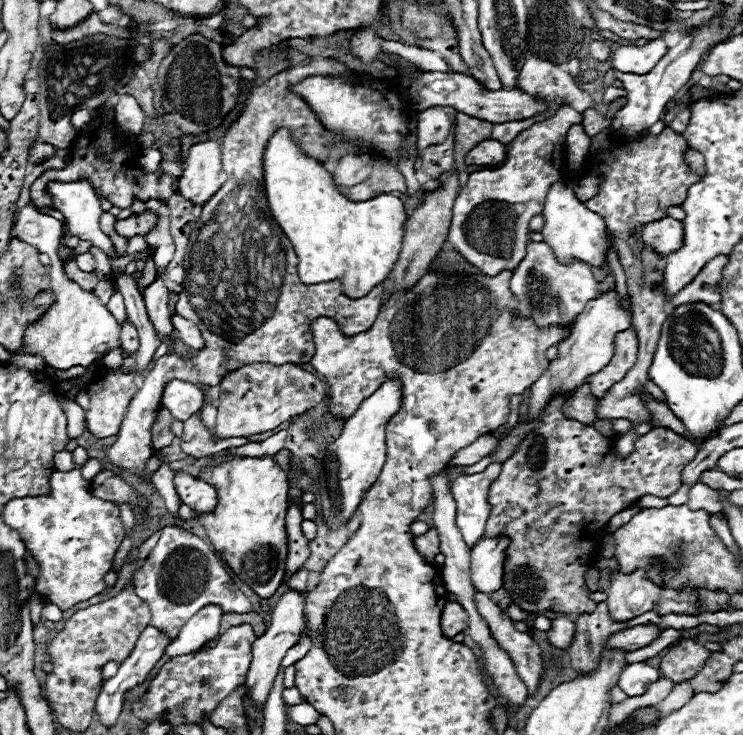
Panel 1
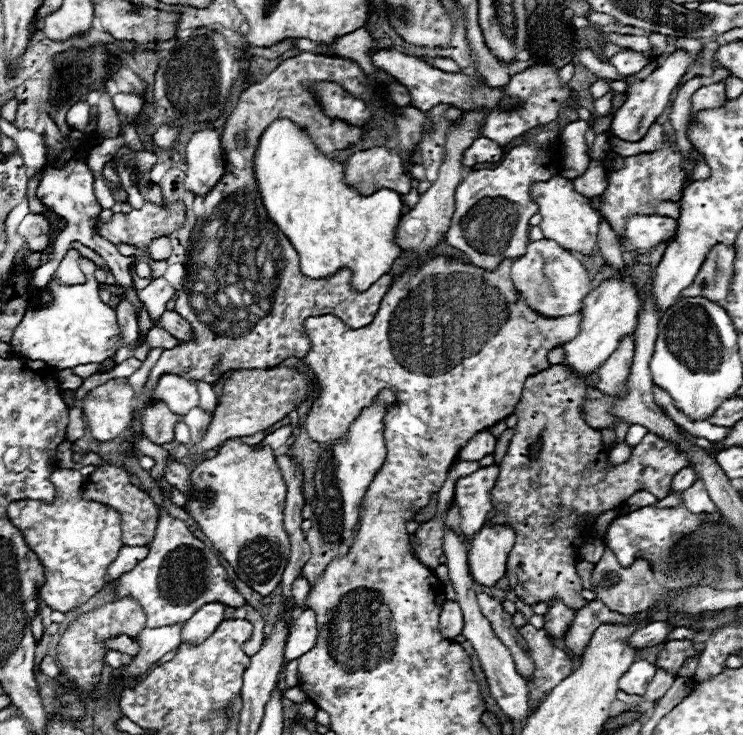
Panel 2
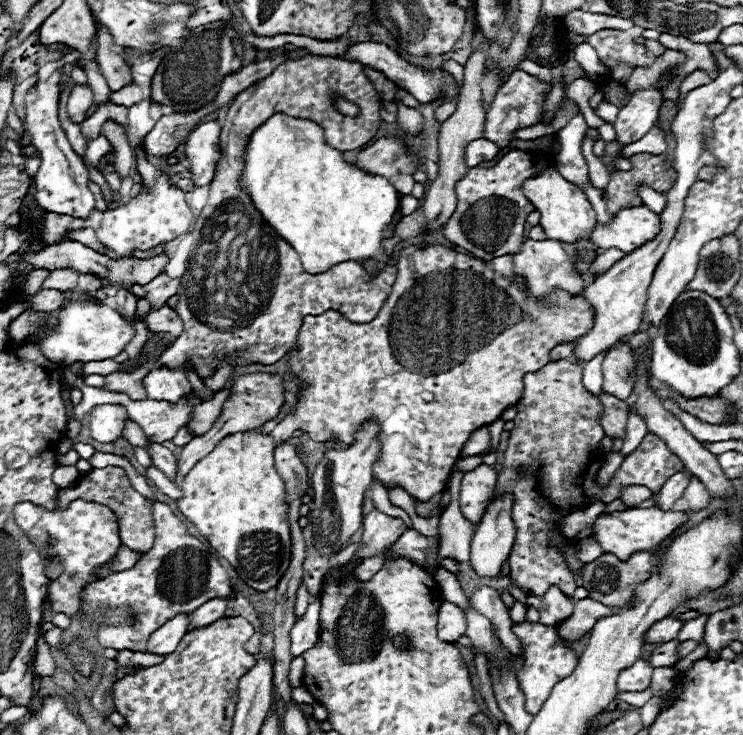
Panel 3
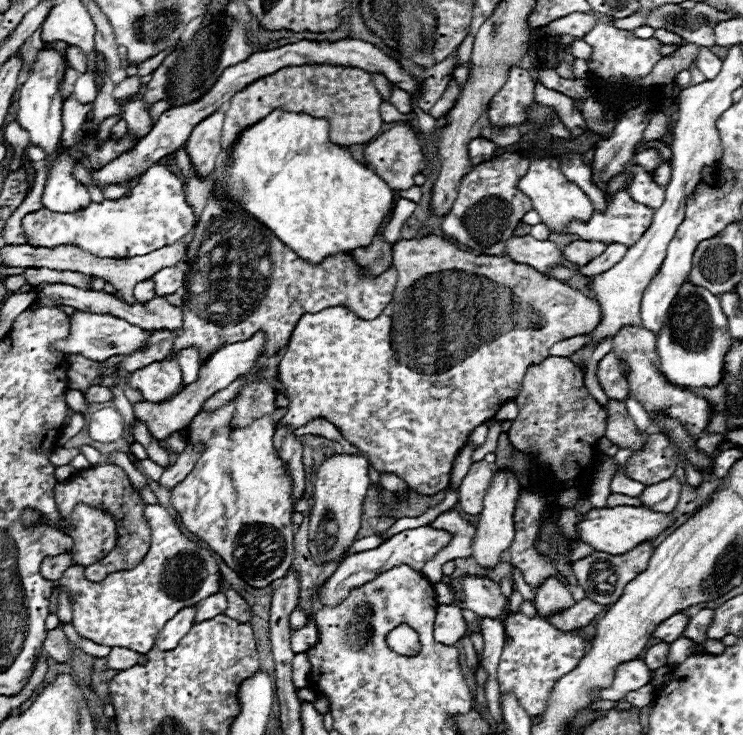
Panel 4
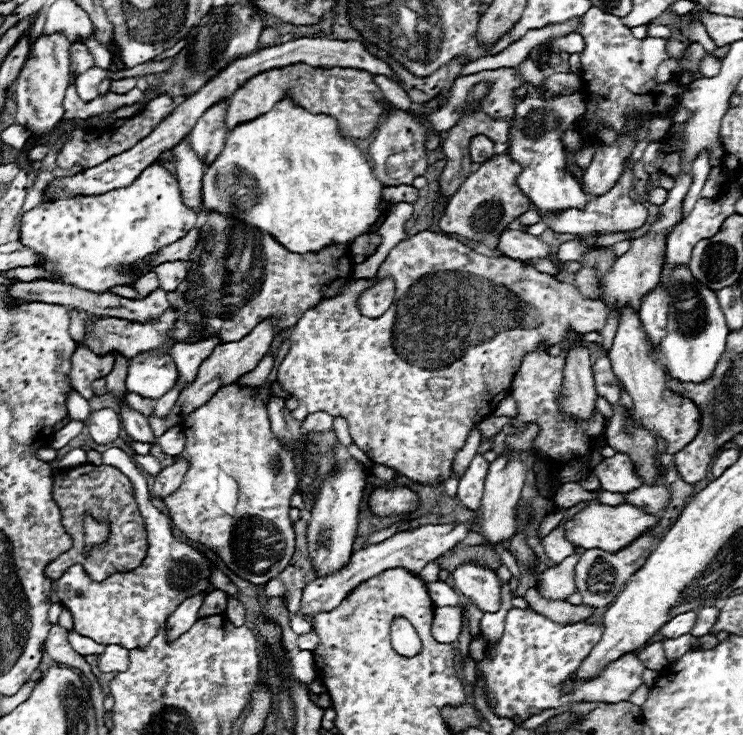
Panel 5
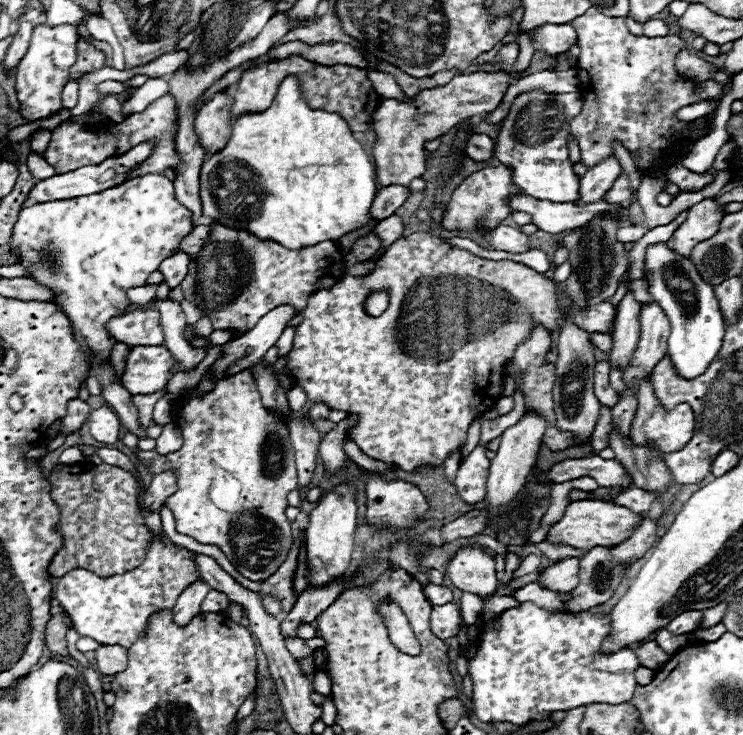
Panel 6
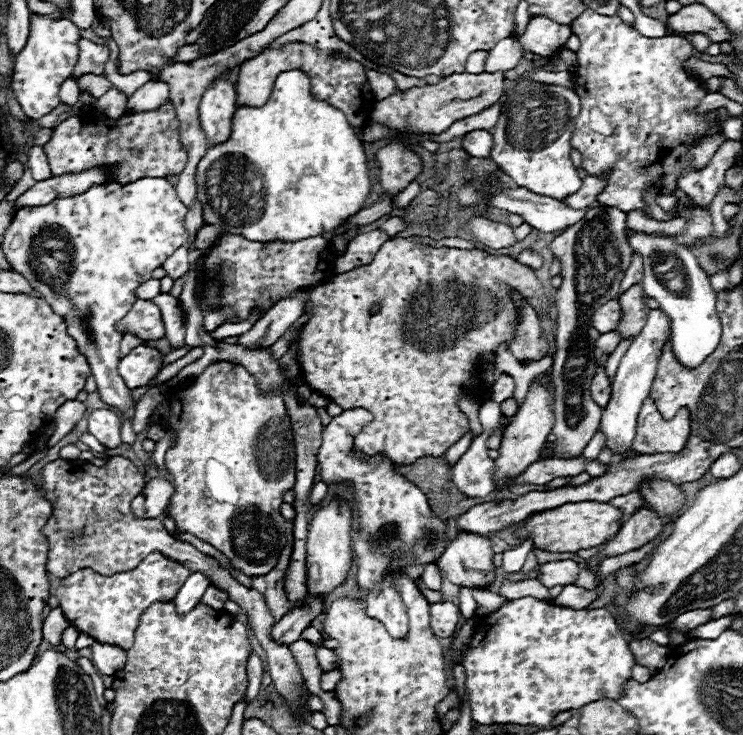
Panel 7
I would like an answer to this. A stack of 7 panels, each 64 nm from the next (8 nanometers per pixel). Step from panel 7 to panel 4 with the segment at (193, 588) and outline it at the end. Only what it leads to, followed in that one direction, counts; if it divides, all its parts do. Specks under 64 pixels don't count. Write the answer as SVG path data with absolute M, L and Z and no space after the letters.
M186 606L182 610L178 610L178 614L174 618L170 618L170 622L164 624L164 628L160 630L156 644L160 650L172 650L190 630L190 626L194 626L194 614L196 614L198 606Z

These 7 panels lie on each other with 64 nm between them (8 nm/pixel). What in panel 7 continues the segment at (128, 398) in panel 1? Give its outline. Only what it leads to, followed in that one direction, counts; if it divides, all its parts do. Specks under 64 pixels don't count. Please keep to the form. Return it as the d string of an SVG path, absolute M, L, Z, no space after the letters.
M92 410L88 416L88 432L108 450L118 448L122 444L122 436L120 436L120 428L122 428L122 420L114 410Z

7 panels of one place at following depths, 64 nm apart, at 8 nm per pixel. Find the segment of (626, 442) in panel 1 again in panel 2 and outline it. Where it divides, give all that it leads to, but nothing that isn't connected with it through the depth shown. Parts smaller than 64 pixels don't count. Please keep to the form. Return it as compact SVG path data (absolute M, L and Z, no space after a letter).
M622 442L622 444L616 444L616 446L610 450L610 454L608 454L608 462L610 462L612 466L616 466L616 464L626 462L628 456L630 456L630 448L626 446L626 442Z

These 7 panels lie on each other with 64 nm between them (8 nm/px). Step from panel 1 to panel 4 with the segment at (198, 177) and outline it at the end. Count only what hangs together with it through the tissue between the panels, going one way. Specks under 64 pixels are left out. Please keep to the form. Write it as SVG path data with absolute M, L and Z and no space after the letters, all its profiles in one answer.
M220 108L208 118L204 118L198 126L194 126L186 142L186 152L192 158L200 178L208 176L214 170L218 154L222 152L222 146L220 146L222 124L224 124L224 110Z

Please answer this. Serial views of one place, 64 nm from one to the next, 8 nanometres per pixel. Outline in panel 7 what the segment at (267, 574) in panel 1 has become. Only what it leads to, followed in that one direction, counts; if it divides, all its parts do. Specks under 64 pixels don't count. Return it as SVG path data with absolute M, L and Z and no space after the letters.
M214 362L210 364L198 378L194 378L194 382L190 382L190 386L186 384L184 388L176 390L176 394L172 392L170 398L164 400L168 406L168 416L166 416L166 430L176 434L176 444L168 448L166 452L166 468L170 472L170 478L174 482L174 494L170 498L168 504L168 512L172 516L172 520L176 522L178 530L182 532L190 532L196 538L212 544L218 552L226 554L230 558L230 562L240 568L244 574L248 576L260 576L260 574L268 574L280 556L280 550L286 546L286 520L282 516L278 516L278 508L284 502L282 496L286 490L290 490L294 486L294 442L292 442L292 426L290 426L290 416L286 410L286 404L282 400L280 394L276 392L262 392L258 388L258 382L254 378L254 374L250 374L244 366L234 366L228 362Z

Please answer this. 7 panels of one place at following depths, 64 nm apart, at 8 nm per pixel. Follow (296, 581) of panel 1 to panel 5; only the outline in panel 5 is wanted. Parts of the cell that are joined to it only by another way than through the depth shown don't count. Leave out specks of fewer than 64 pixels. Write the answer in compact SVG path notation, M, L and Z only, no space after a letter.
M294 616L294 618L290 620L290 628L292 628L296 634L308 634L308 632L312 632L312 624L310 624L308 620L300 618L300 616Z

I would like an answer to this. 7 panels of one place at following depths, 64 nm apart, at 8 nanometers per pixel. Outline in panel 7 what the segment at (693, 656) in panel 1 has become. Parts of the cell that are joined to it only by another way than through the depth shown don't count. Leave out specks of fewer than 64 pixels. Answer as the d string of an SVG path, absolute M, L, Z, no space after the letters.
M632 638L628 642L628 648L634 654L636 664L646 666L652 672L660 670L666 664L666 658L670 656L670 646L660 646L650 638Z

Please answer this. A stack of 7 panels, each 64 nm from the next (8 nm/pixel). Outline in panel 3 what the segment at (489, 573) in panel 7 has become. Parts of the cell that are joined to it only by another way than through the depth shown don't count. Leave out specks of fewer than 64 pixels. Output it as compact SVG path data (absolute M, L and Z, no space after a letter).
M480 586L472 592L470 604L474 606L474 610L478 610L482 616L486 616L498 628L498 638L502 640L502 646L508 648L510 652L518 654L520 652L520 640L510 630L512 620L508 616L508 608L502 602L500 594L490 586Z

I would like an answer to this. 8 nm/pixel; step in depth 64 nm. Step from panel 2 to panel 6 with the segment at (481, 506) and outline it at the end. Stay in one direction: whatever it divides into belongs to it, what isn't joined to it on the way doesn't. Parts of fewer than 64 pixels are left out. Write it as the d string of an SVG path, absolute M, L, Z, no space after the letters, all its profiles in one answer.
M478 444L458 466L454 484L462 500L466 500L468 504L474 504L486 498L488 472L490 472L490 460L486 458L486 446Z

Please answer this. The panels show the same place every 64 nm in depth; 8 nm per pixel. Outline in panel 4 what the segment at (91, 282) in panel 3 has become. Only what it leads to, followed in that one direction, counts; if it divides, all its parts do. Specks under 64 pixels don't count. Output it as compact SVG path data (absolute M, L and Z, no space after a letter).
M26 268L22 272L22 276L26 278L28 284L42 284L42 282L66 282L78 288L86 290L86 278L82 274L70 272L70 270L34 270L34 268Z

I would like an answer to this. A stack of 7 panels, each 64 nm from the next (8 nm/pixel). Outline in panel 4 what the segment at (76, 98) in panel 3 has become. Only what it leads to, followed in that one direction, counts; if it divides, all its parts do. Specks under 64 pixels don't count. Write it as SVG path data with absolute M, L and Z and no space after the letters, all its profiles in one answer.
M84 72L74 86L74 94L82 104L90 104L96 100L96 74Z

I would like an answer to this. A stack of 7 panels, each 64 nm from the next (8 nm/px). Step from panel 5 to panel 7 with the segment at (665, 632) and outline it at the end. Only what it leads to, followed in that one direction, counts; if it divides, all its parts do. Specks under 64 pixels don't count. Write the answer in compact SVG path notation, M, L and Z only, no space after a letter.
M690 610L686 614L680 614L670 626L678 628L678 630L694 630L696 626L706 624L712 618L712 610Z

